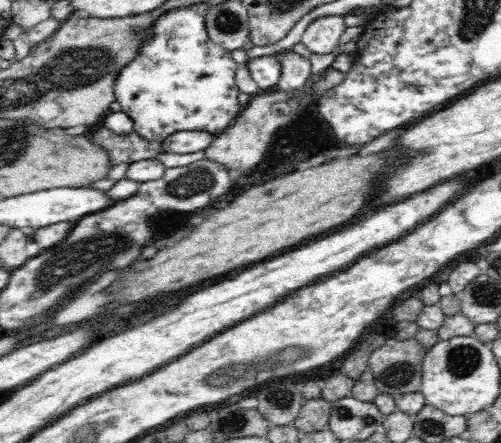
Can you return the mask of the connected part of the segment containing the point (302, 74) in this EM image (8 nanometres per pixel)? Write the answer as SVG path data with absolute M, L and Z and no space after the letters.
M282 51L278 53L283 62L282 76L276 86L276 90L282 92L296 92L301 90L304 83L311 76L312 64L310 60L302 59L294 51Z

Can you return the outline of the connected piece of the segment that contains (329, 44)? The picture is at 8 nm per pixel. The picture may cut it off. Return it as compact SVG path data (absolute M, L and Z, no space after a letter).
M326 16L312 22L302 35L301 43L312 54L318 54L318 56L330 54L336 46L339 46L338 42L347 28L344 22L345 17Z

